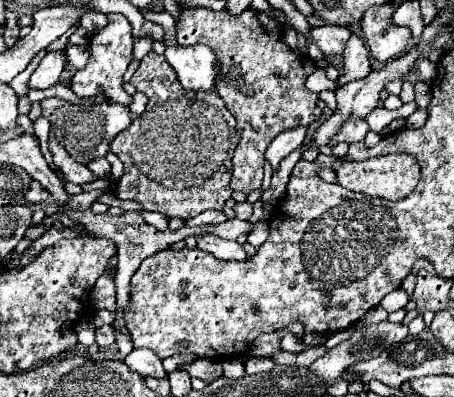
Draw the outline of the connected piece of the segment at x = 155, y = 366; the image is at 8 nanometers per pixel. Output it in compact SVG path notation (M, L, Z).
M135 348L125 358L125 364L141 376L153 376L153 378L159 378L159 380L163 380L167 376L167 372L161 366L161 358L155 356L153 352L149 352L149 348Z

